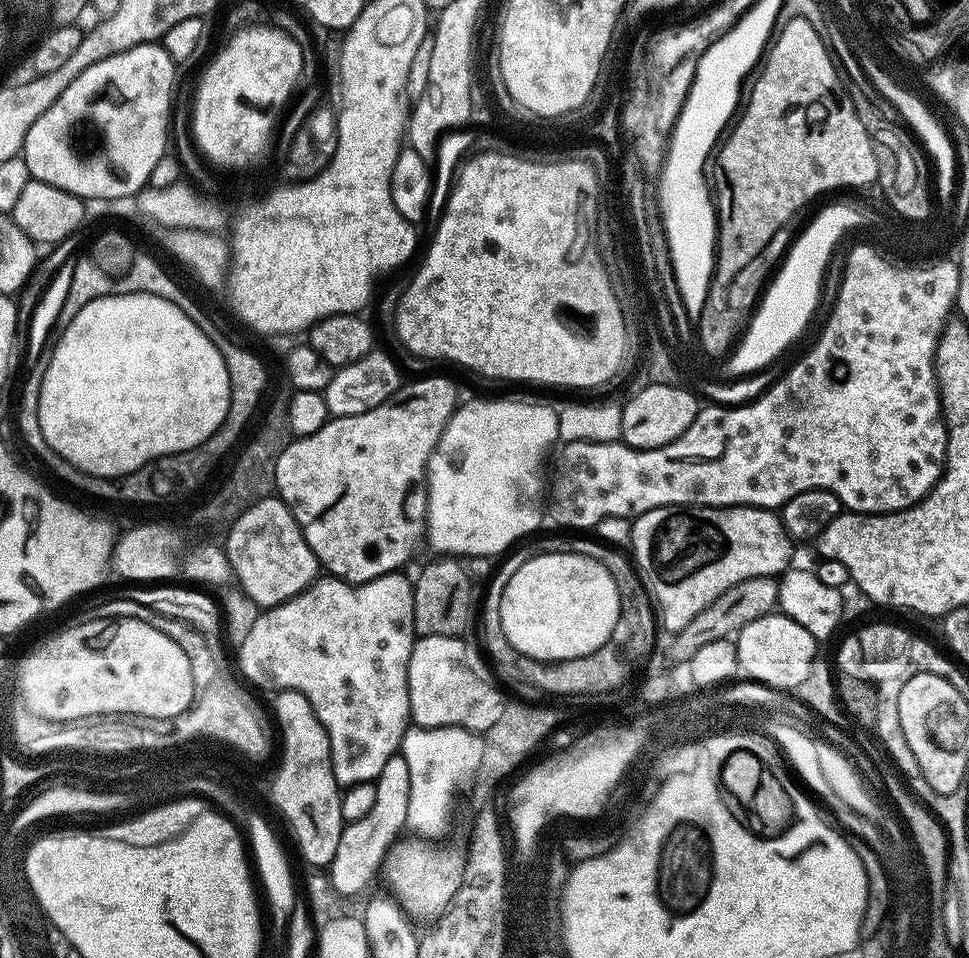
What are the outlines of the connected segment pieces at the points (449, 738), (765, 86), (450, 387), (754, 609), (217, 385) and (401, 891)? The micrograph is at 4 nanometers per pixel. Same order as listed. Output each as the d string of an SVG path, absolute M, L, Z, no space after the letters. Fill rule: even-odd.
M408 727L400 743L399 755L404 756L406 766L410 766L410 806L406 809L406 828L413 837L427 842L447 834L460 795L469 791L478 766L482 766L483 745L483 735L469 728Z
M802 18L788 22L776 37L777 40L773 44L771 41L767 49L766 59L759 69L760 77L752 93L749 96L747 93L746 103L738 119L719 145L720 181L714 184L714 200L718 205L718 243L712 285L708 287L708 304L712 306L723 305L728 300L734 278L766 250L774 232L784 228L787 220L803 204L810 203L815 196L831 188L860 188L863 184L877 183L878 162L872 145L873 133L858 118L858 110L844 82L839 80L825 38Z
M424 376L421 380L414 381L413 384L405 383L398 396L399 399L395 402L383 404L374 410L366 410L366 414L333 416L324 423L322 430L314 430L314 434L309 436L292 438L282 450L277 462L275 491L278 493L279 499L283 500L285 506L294 514L296 521L299 522L310 550L320 561L325 573L331 574L337 580L345 580L347 584L353 586L370 582L374 578L386 575L387 572L403 569L405 567L403 564L415 554L420 540L422 544L425 539L428 526L428 485L426 483L428 462L432 459L432 453L435 452L442 434L462 400L462 397L456 393L455 382L447 380L444 376Z
M777 577L746 578L746 582L738 582L730 586L726 594L719 596L710 607L702 610L702 614L698 614L698 618L694 618L694 622L690 622L690 626L679 632L675 637L676 652L684 656L683 658L691 658L699 648L706 646L706 642L735 637L746 626L750 626L750 622L758 622L758 618L773 615L777 611L779 602L780 581Z
M139 292L129 296L103 296L78 310L74 322L66 326L66 330L58 337L52 347L52 357L46 366L46 374L42 378L40 387L40 401L38 402L38 422L41 423L42 433L46 442L59 456L66 458L66 462L73 464L78 470L82 470L87 476L103 476L119 478L129 475L131 472L139 472L151 460L167 458L176 455L177 452L185 452L194 446L198 446L214 430L220 428L220 424L226 418L230 406L230 378L228 367L221 354L217 341L211 340L204 333L201 325L195 324L174 302L170 302L161 296L152 296L148 292Z
M404 838L386 857L386 872L392 883L391 891L409 917L439 917L457 899L461 885L462 864L446 852L430 852L417 839Z

